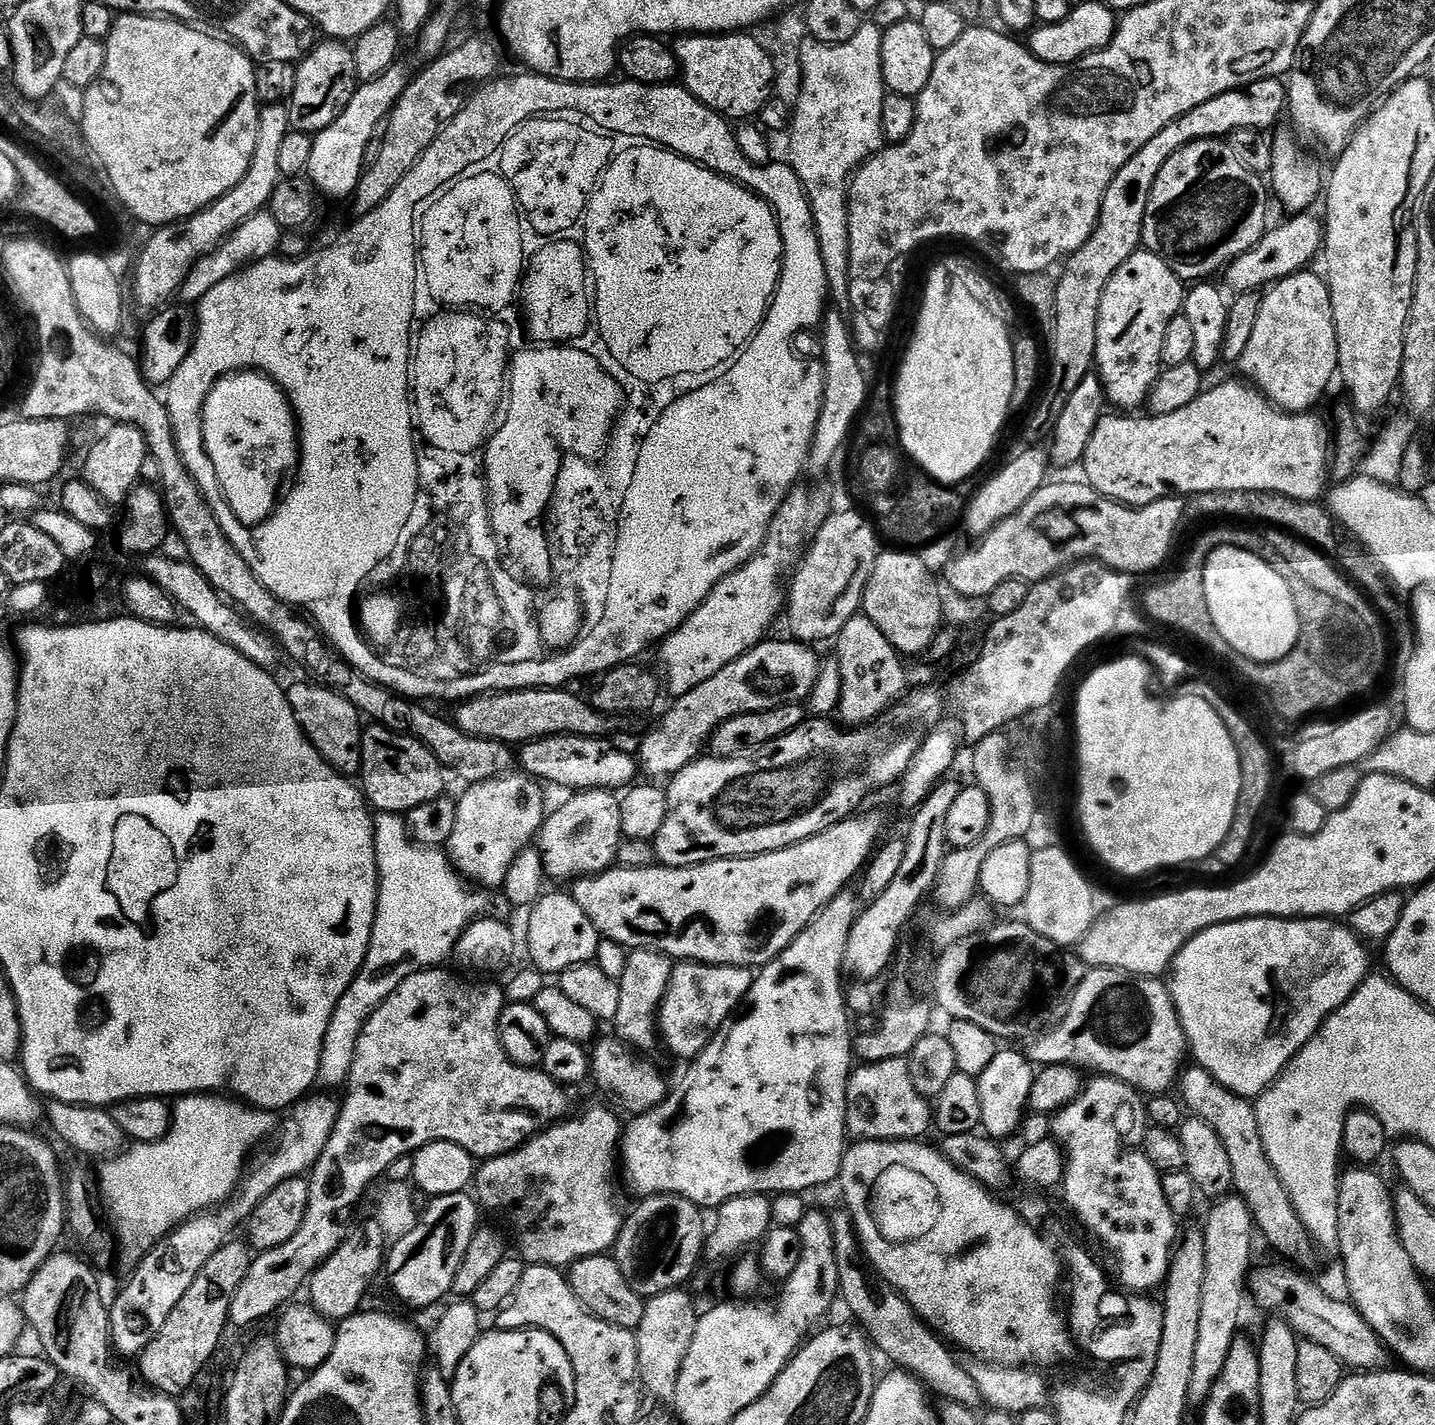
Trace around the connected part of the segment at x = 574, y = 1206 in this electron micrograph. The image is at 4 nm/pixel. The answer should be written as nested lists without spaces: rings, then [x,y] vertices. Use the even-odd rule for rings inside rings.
[[[592,1108],[585,1116],[572,1119],[565,1118],[545,1127],[541,1136],[533,1135],[523,1148],[483,1161],[476,1169],[474,1192],[479,1203],[487,1211],[489,1208],[504,1215],[505,1222],[516,1235],[519,1259],[529,1265],[546,1264],[550,1268],[563,1269],[587,1256],[611,1253],[624,1226],[625,1217],[620,1216],[620,1204],[616,1201],[622,1123],[608,1108]]]

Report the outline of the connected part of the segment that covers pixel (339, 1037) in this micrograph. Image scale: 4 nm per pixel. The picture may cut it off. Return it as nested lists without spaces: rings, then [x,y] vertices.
[[[360,972],[356,976],[356,981],[348,988],[348,992],[341,998],[324,1035],[324,1053],[320,1056],[318,1077],[321,1085],[324,1083],[328,1088],[334,1087],[335,1084],[347,1085],[348,1076],[354,1066],[358,1038],[369,1016],[388,999],[388,984],[392,984],[392,976],[380,976],[380,972]]]

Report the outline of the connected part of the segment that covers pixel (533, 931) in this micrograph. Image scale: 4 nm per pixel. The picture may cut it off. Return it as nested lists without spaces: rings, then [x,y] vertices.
[[[549,891],[533,905],[528,916],[528,952],[532,955],[535,971],[541,974],[559,974],[579,964],[587,964],[597,959],[602,937],[590,922],[586,910],[567,891]]]

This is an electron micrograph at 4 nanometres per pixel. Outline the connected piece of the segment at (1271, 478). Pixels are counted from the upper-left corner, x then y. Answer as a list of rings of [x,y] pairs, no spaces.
[[[1237,380],[1201,391],[1189,404],[1165,416],[1148,414],[1145,420],[1131,420],[1128,414],[1101,416],[1082,461],[1087,483],[1129,508],[1141,508],[1173,493],[1189,497],[1198,492],[1276,492],[1277,497],[1289,500],[1319,501],[1330,481],[1329,425],[1327,428],[1316,414],[1285,414],[1273,407],[1263,392]]]

